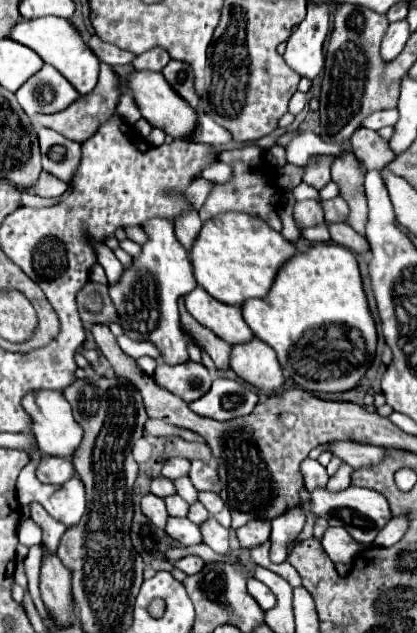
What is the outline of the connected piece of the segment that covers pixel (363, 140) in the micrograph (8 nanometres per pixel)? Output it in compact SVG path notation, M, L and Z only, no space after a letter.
M367 128L355 130L355 134L351 136L351 148L353 148L353 154L365 164L367 170L383 168L395 158L393 152L389 150L387 140L383 140L381 136L377 136L377 132Z

